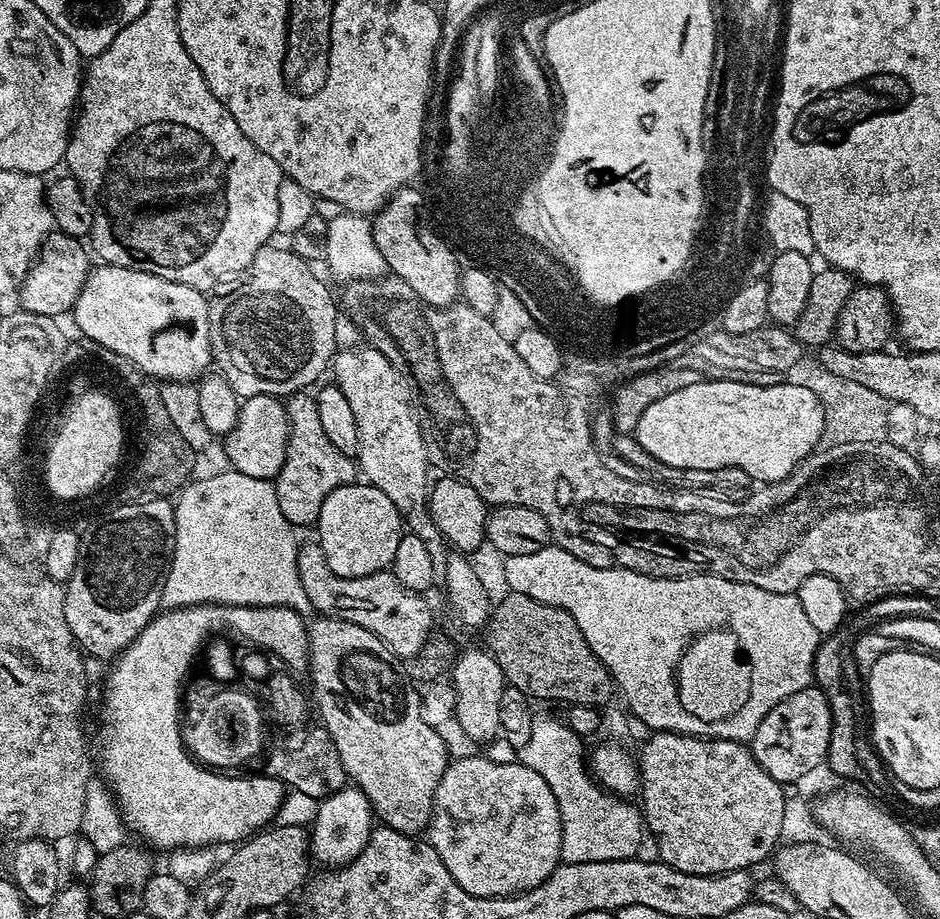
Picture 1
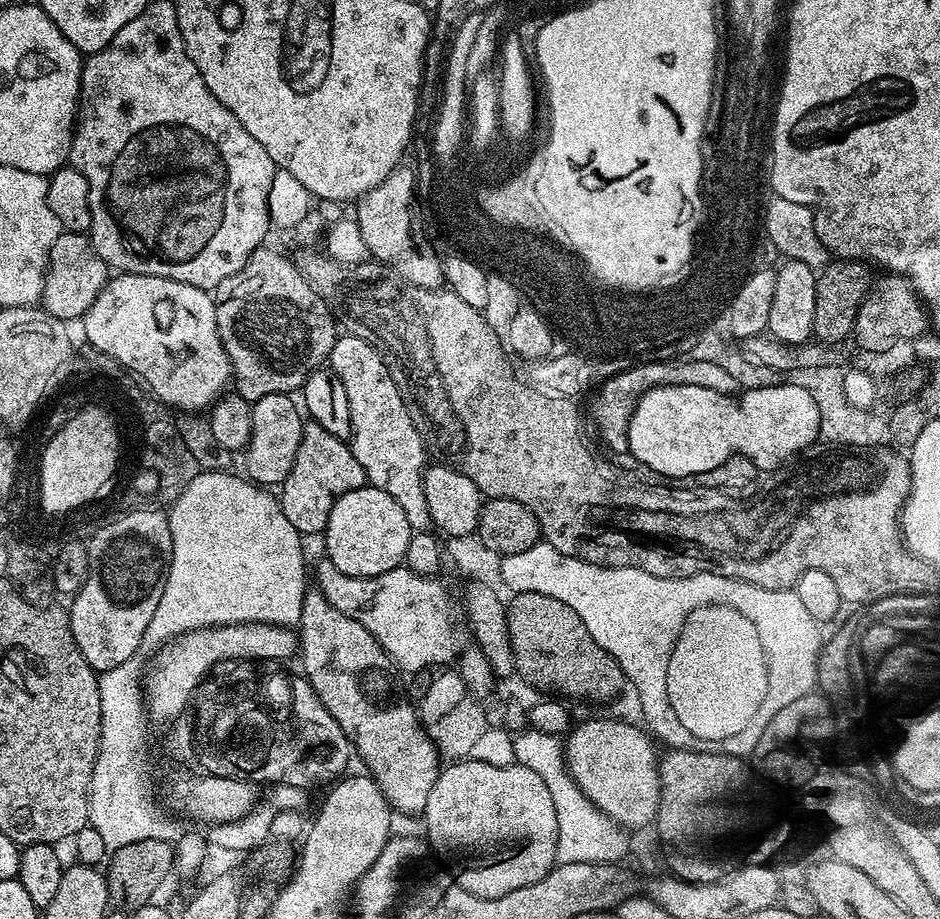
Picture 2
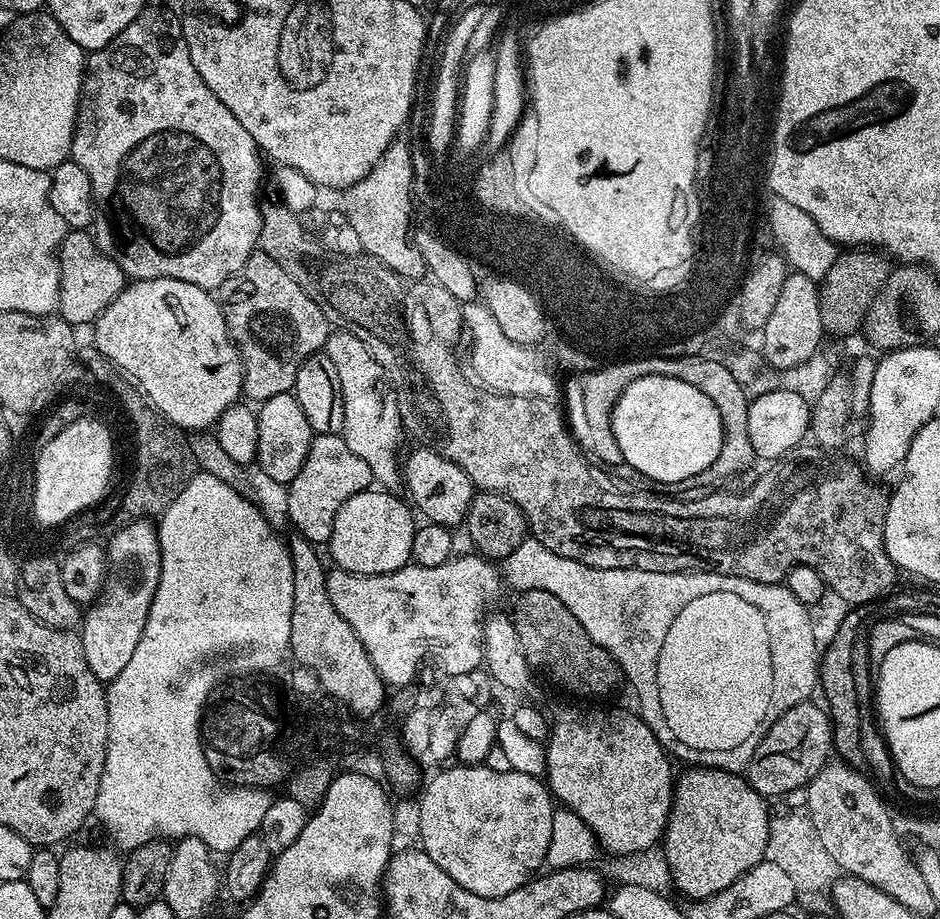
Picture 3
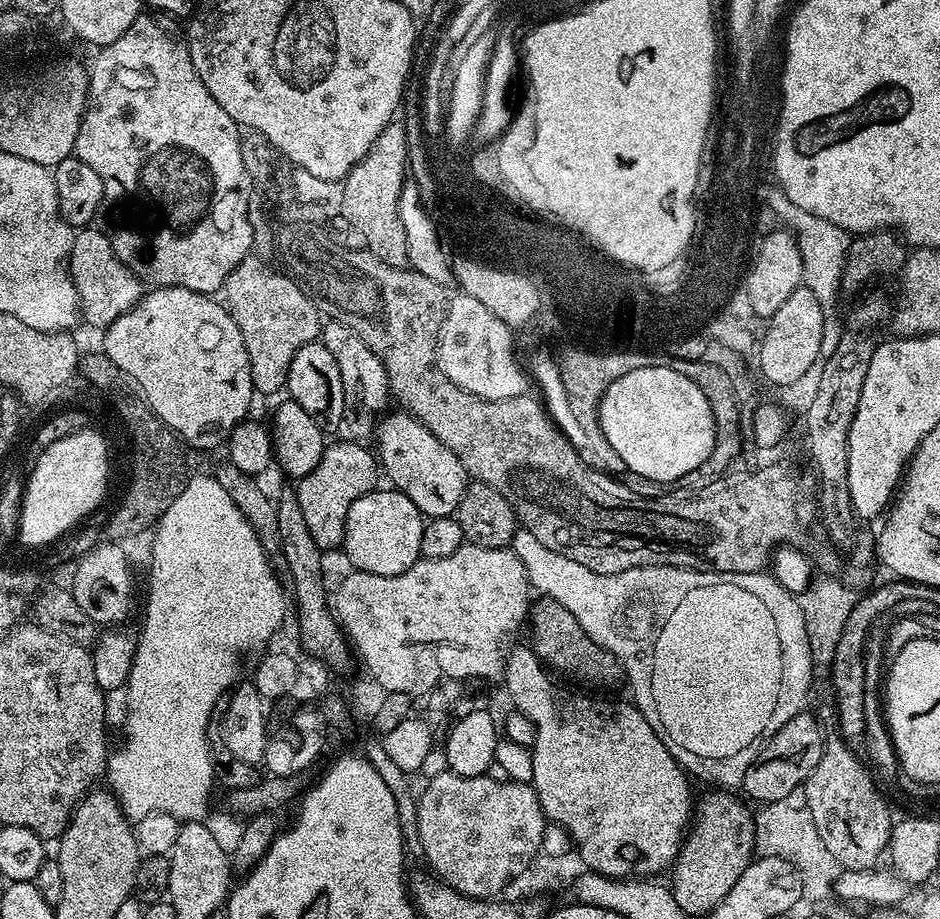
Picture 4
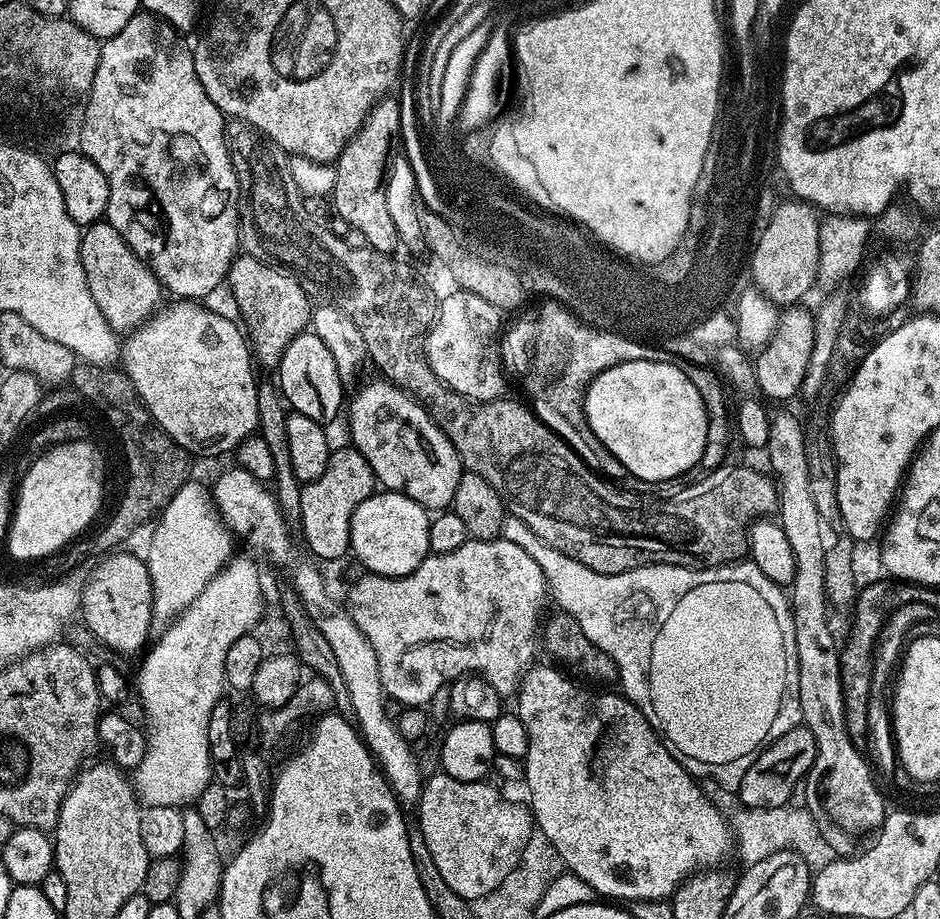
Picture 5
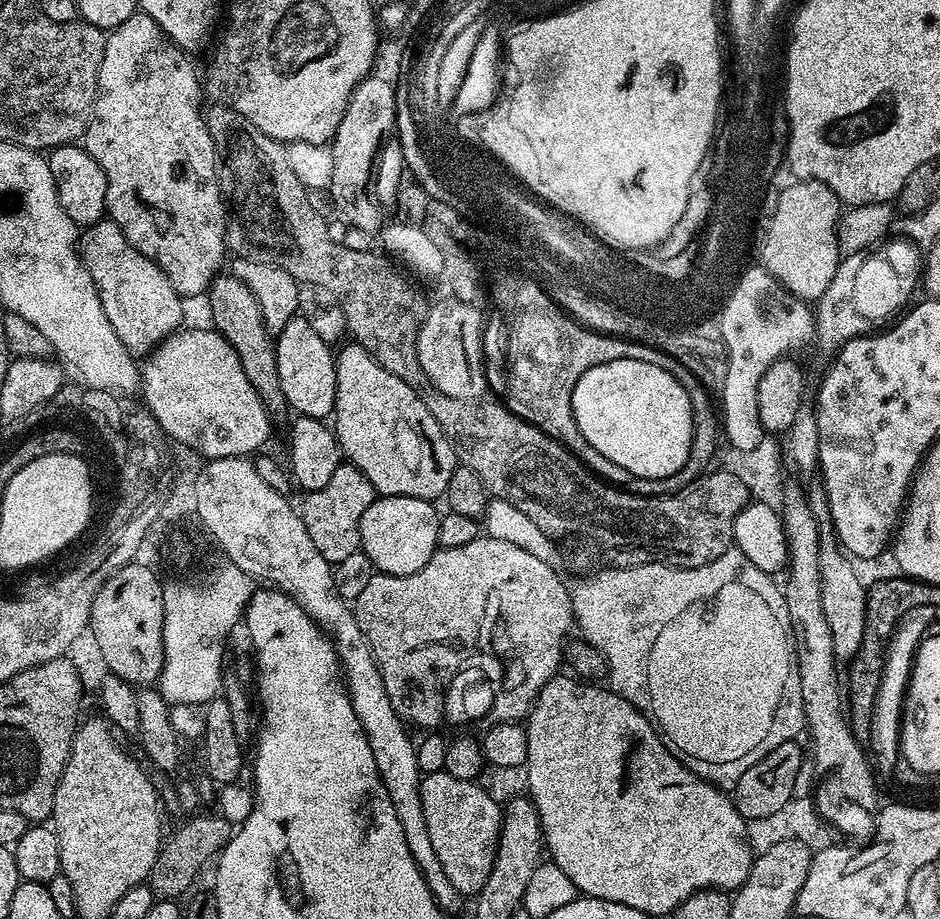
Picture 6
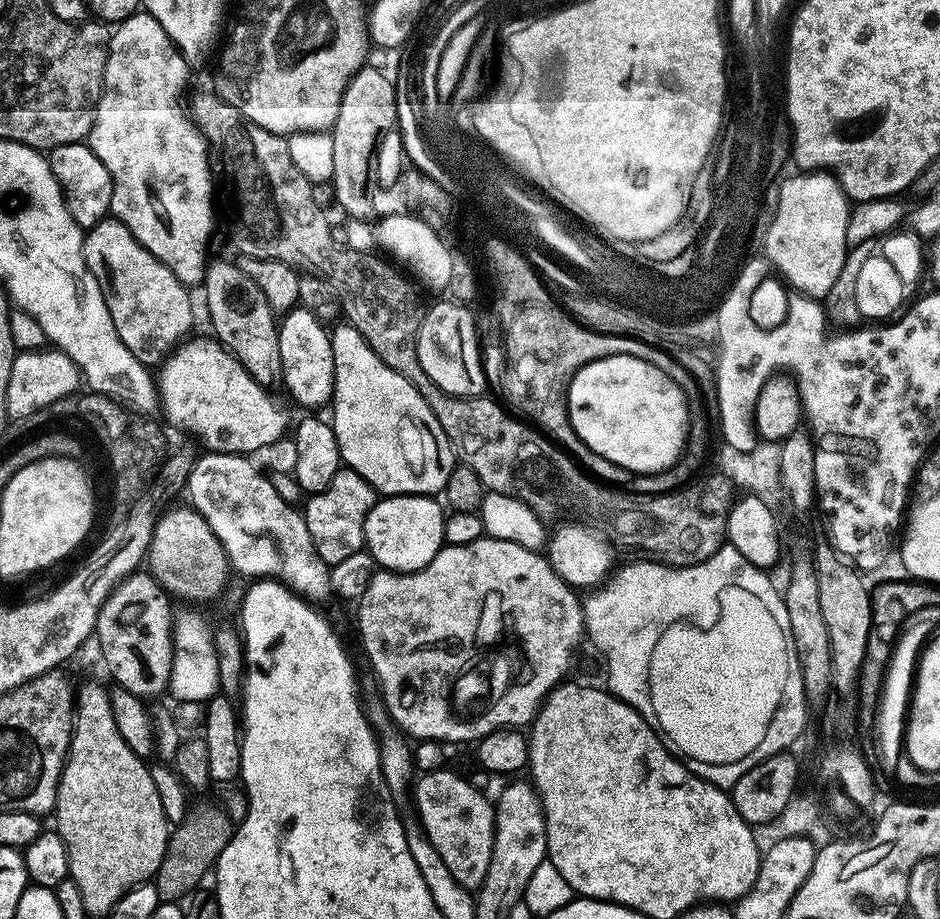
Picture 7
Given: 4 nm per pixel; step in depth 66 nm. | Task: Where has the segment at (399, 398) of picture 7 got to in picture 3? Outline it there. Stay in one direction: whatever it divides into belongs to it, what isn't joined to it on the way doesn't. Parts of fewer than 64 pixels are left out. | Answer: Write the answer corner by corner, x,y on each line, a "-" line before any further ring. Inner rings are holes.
431,446
416,448
402,460
402,484
408,487
412,495
411,503
415,511
424,515
429,524
441,524
455,529
456,524
463,525
468,519
470,502
474,495
472,479
452,460
448,460
441,452

